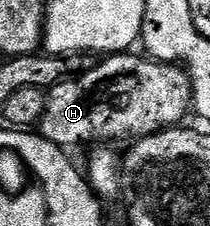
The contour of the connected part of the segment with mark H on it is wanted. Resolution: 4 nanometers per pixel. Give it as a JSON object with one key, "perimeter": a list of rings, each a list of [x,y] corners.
{"perimeter":[[[123,52],[103,57],[95,70],[82,74],[79,78],[58,81],[49,87],[46,95],[46,107],[38,119],[37,133],[44,140],[63,148],[70,146],[90,146],[95,144],[114,144],[131,134],[131,139],[147,138],[150,134],[159,134],[161,130],[177,127],[190,114],[194,105],[193,85],[190,75],[181,65],[163,65],[149,57],[137,58],[134,52]]]}

